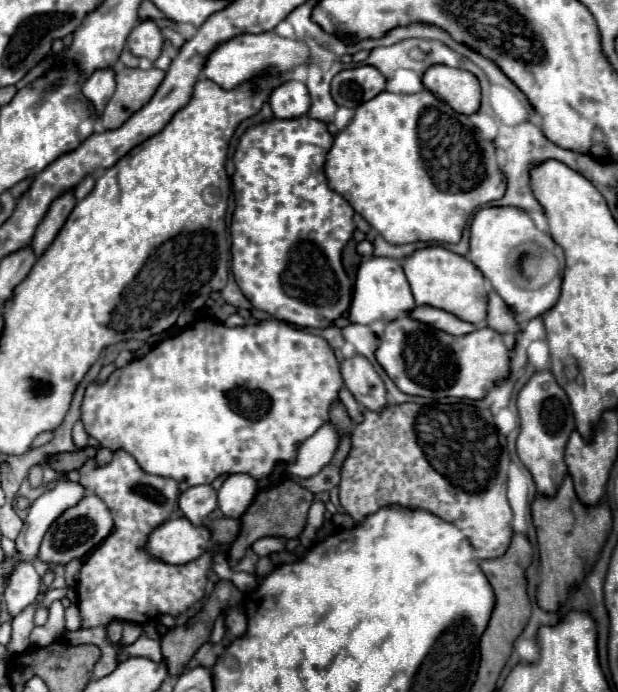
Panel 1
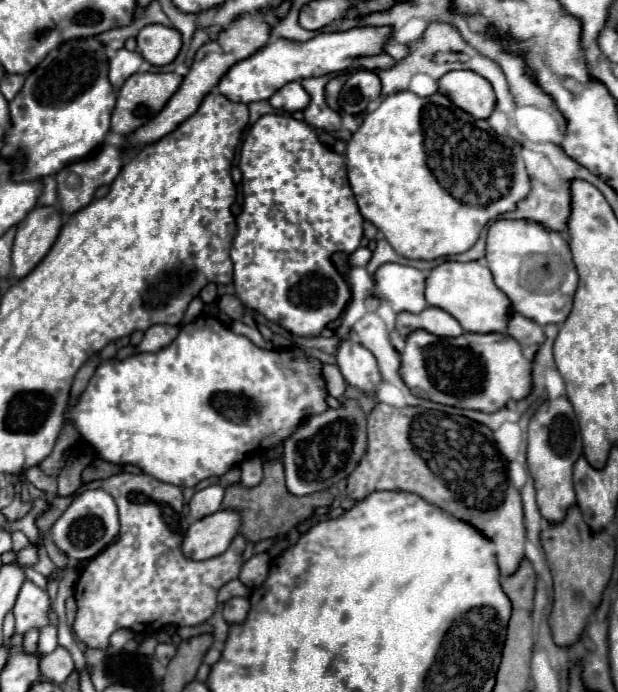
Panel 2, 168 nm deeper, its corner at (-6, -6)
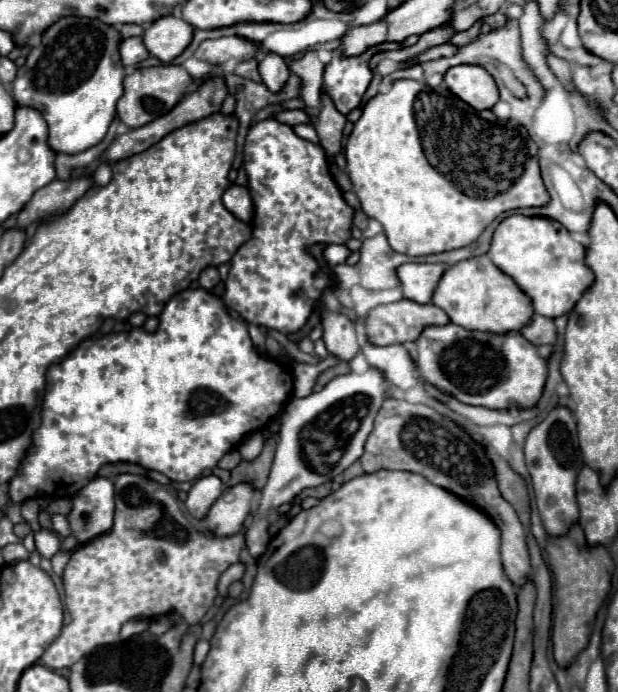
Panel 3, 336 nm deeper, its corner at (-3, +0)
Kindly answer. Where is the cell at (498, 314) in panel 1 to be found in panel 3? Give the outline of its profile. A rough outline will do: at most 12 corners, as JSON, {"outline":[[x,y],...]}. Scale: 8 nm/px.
{"outline":[[535,314],[521,334],[535,346],[555,344],[553,320]]}

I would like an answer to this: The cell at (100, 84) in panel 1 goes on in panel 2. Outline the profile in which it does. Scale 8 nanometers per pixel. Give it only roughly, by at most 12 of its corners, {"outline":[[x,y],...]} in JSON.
{"outline":[[120,48],[110,60],[110,82],[120,88],[144,58]]}

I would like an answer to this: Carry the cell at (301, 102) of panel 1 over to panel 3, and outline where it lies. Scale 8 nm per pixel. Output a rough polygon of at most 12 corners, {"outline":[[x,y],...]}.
{"outline":[[271,52],[259,62],[269,92],[283,90],[291,72],[281,56]]}

